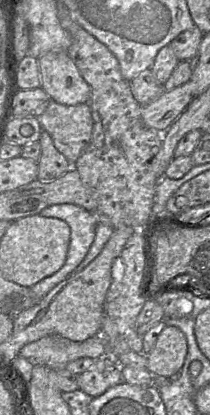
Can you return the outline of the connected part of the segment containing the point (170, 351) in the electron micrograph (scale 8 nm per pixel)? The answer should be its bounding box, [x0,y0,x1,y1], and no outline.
[147,325,187,378]

